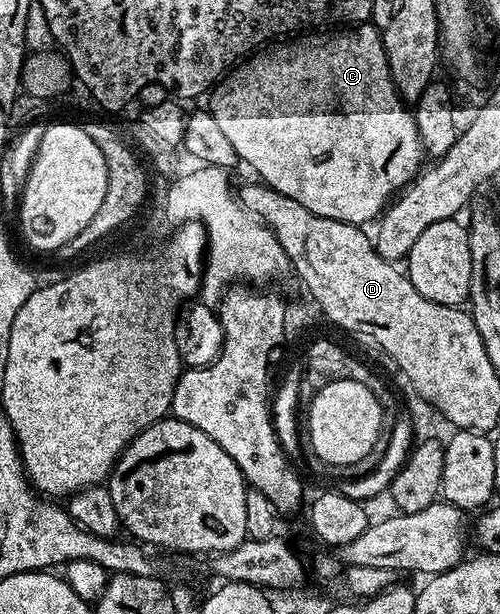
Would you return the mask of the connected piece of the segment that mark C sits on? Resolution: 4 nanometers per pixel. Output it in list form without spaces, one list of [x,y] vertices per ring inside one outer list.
[[[367,21],[351,26],[349,29],[331,31],[334,31],[331,35],[302,33],[297,37],[275,42],[273,45],[251,54],[245,61],[239,62],[213,88],[212,94],[209,96],[211,99],[208,110],[214,115],[217,124],[220,125],[221,132],[228,137],[229,144],[238,154],[239,160],[243,164],[246,162],[258,174],[255,176],[267,187],[271,187],[273,191],[284,193],[284,197],[292,197],[292,201],[300,201],[300,205],[304,205],[304,209],[308,209],[320,217],[328,217],[332,221],[366,225],[369,219],[371,221],[377,220],[391,200],[419,174],[420,168],[423,166],[424,152],[416,129],[414,112],[407,106],[402,96],[394,90],[394,82],[390,76],[388,61],[378,28],[374,26],[373,22]]]

